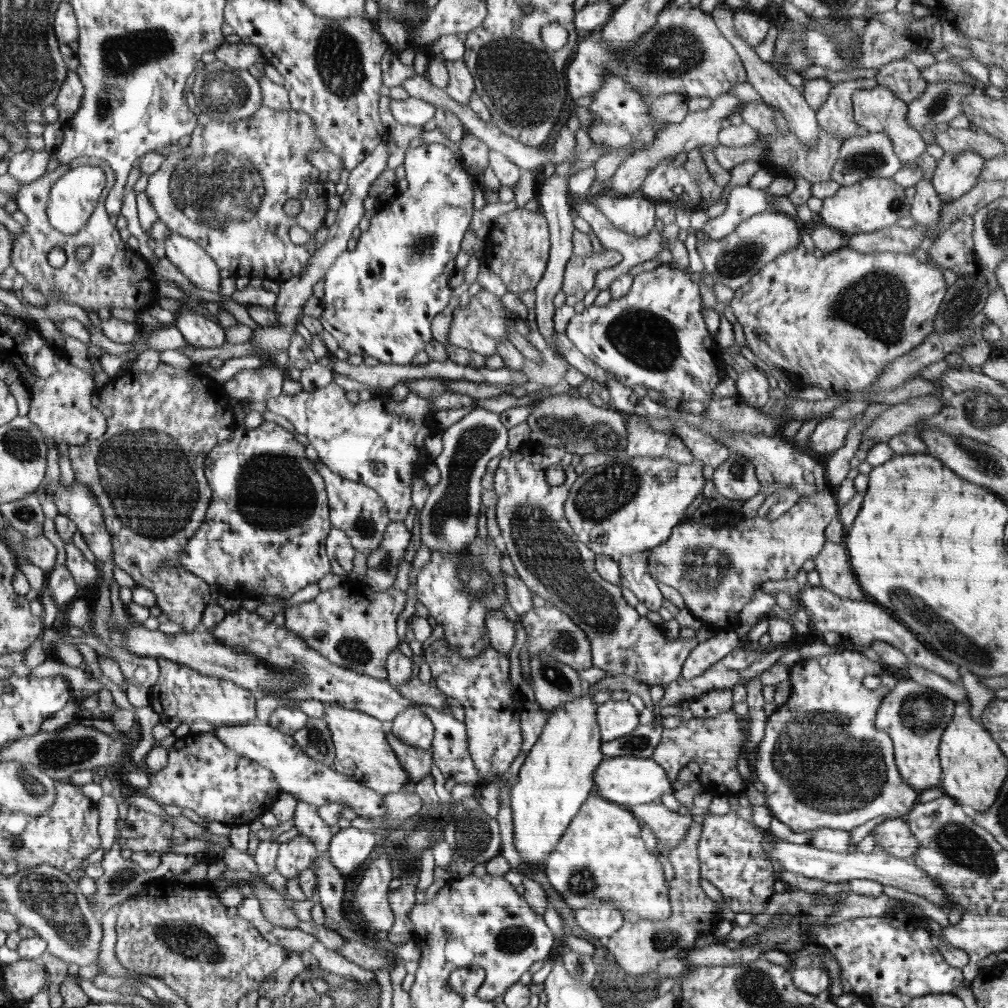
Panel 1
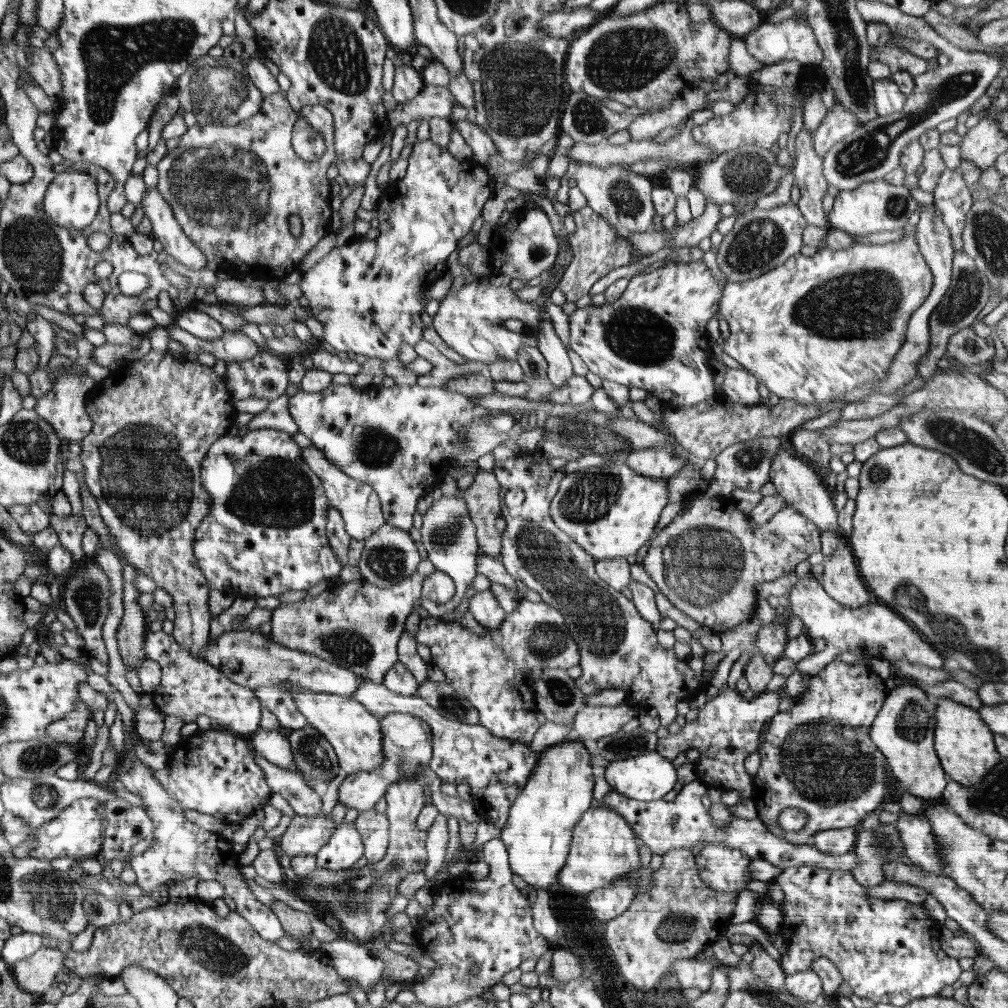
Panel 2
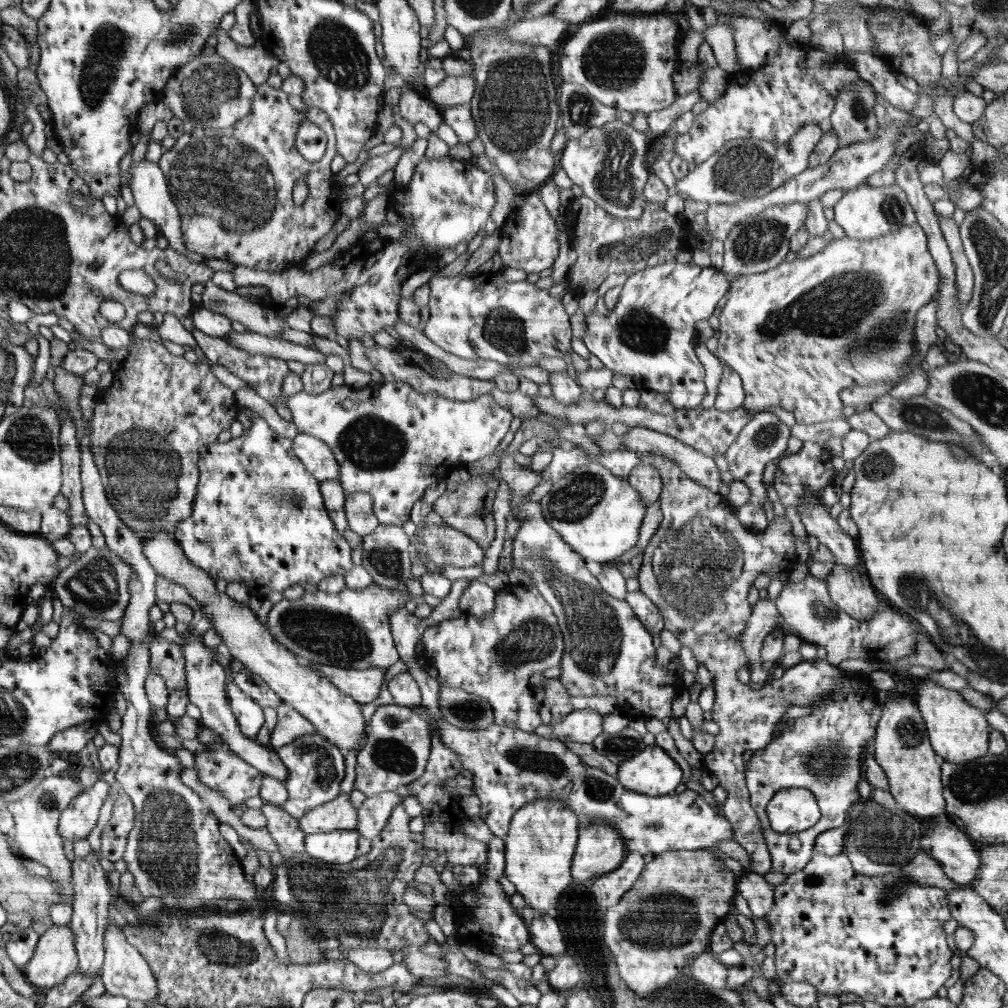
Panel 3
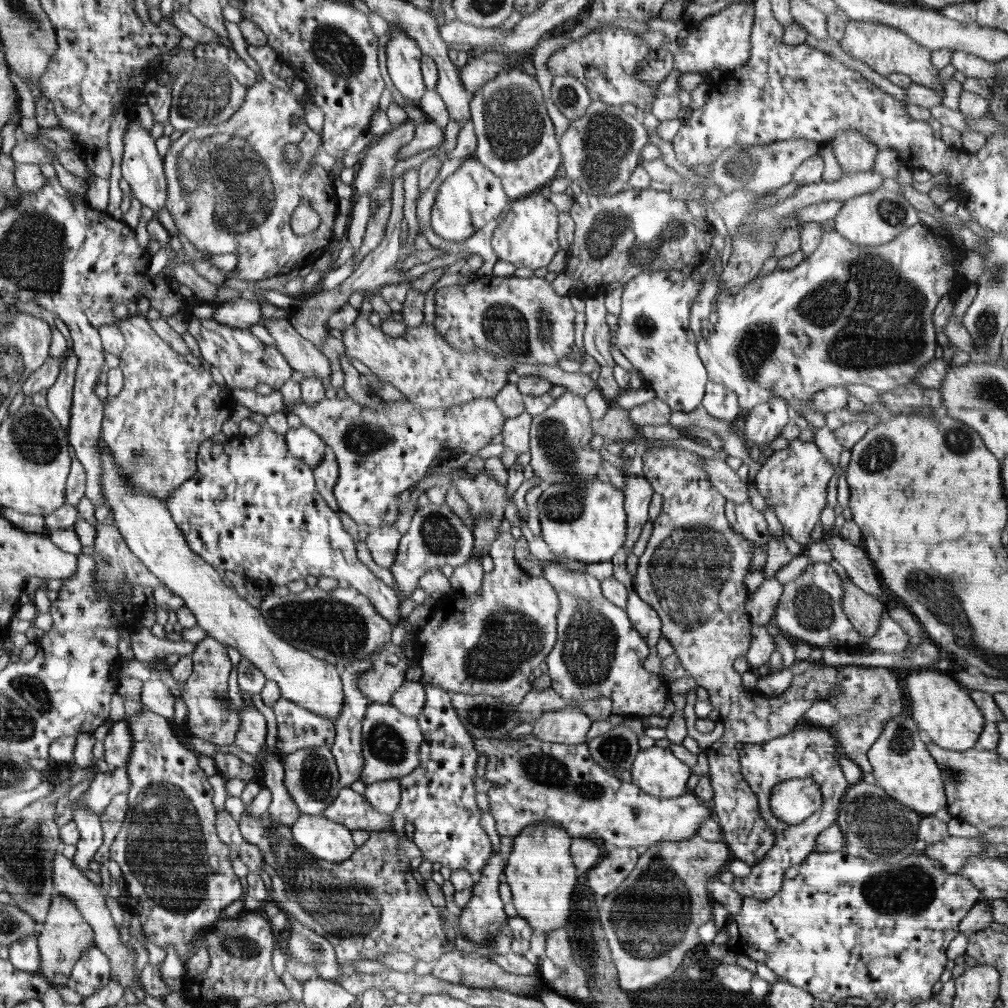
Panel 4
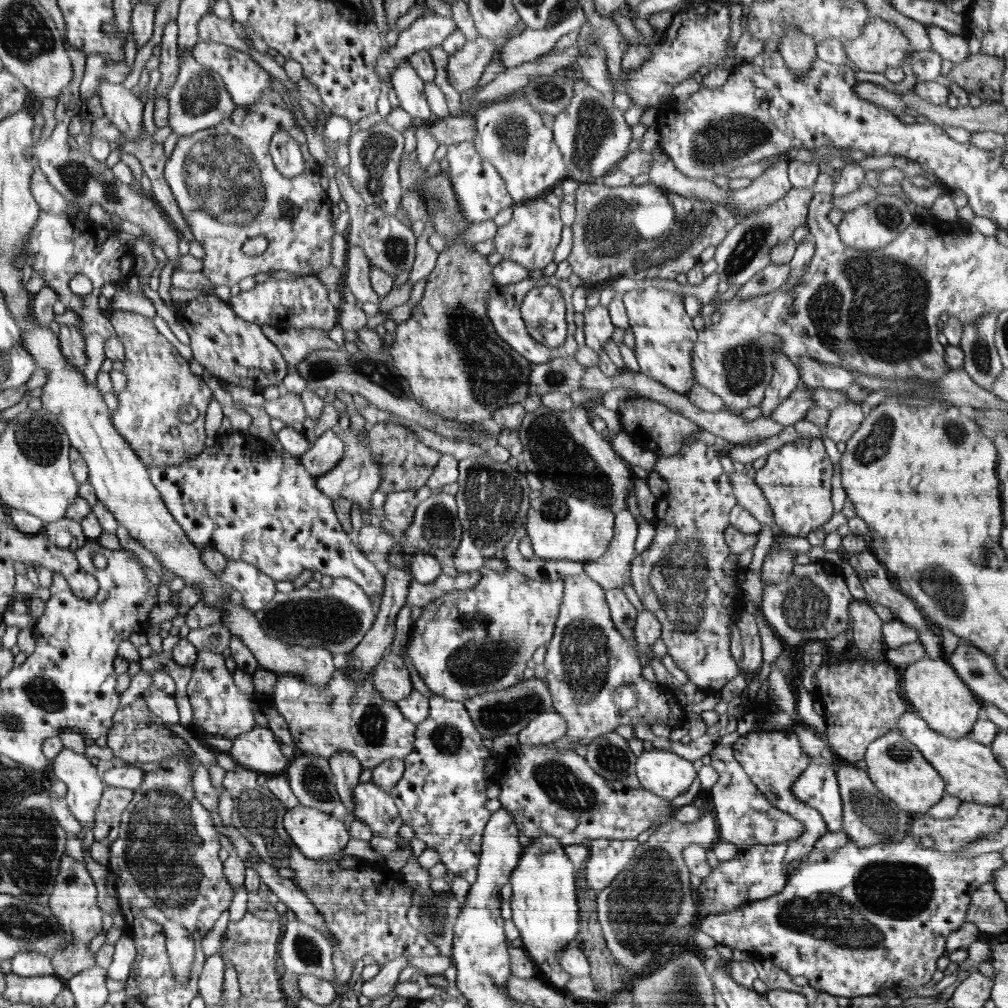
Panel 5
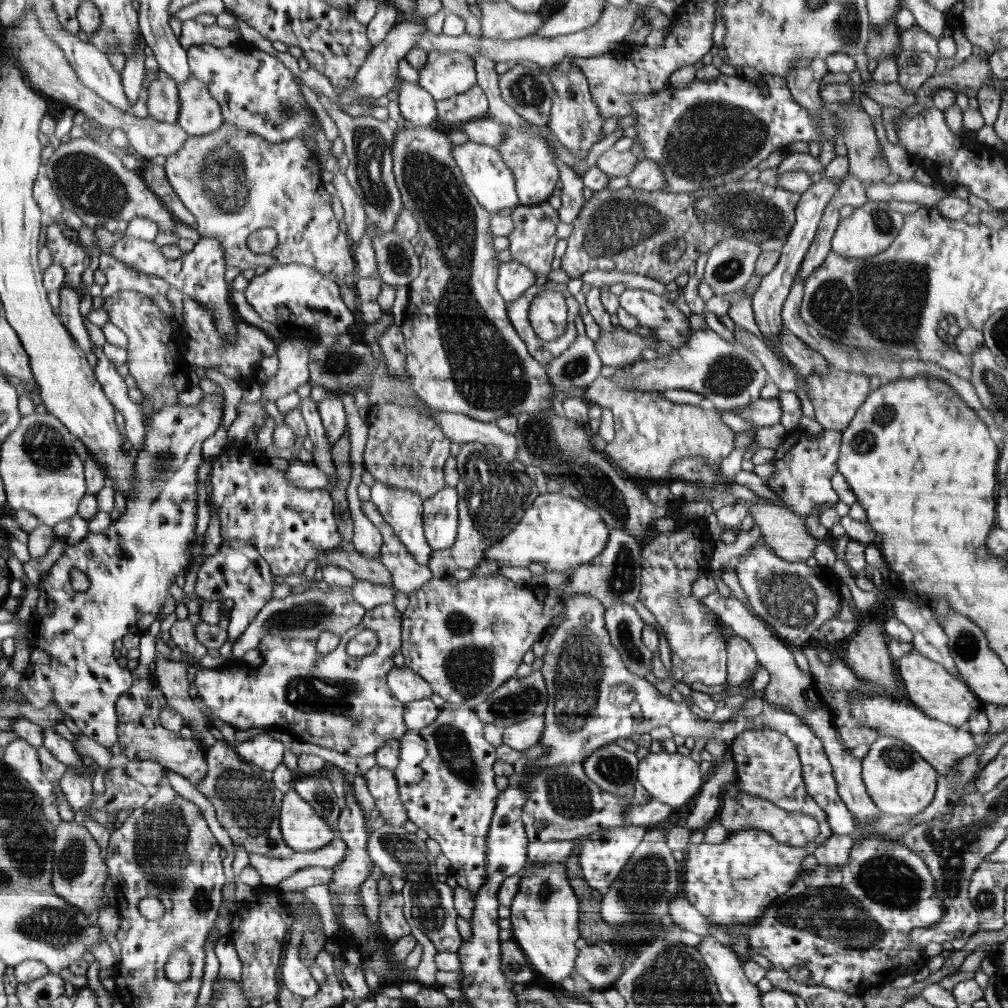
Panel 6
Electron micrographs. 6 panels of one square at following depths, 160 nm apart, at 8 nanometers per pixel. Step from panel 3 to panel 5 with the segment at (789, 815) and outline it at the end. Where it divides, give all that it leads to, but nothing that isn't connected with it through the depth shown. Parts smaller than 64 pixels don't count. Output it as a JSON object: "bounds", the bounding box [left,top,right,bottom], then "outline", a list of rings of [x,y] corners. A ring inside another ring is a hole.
{"bounds":[790,722,843,832],"outline":[[[793,722],[790,730],[800,739],[802,751],[810,757],[808,768],[802,771],[797,781],[792,785],[792,792],[812,809],[816,809],[826,823],[827,830],[838,832],[843,830],[843,802],[839,793],[839,784],[835,775],[836,764],[832,762],[834,754],[824,737],[820,736],[813,728],[806,728]]]}

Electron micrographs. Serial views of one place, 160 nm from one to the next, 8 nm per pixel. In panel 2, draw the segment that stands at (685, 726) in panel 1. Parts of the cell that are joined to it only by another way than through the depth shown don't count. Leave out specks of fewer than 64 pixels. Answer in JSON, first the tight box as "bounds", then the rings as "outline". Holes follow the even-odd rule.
{"bounds":[656,669,810,802],"outline":[[[798,669],[785,678],[782,693],[764,692],[755,695],[751,700],[745,700],[742,693],[730,688],[722,688],[717,696],[710,698],[698,710],[698,718],[694,723],[681,730],[676,735],[669,734],[666,738],[657,740],[656,752],[670,762],[682,752],[696,749],[700,753],[697,763],[698,779],[705,786],[714,786],[722,790],[737,790],[740,802],[749,798],[753,789],[752,777],[744,767],[744,760],[750,754],[758,751],[762,743],[762,734],[766,725],[775,714],[779,713],[779,704],[783,695],[796,699],[804,693],[810,683],[810,674],[798,672]]]}

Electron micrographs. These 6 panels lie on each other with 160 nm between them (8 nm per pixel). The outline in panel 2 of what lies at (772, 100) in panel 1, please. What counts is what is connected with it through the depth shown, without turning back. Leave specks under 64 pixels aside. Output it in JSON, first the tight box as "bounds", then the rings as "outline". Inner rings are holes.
{"bounds":[794,126,828,228],"outline":[[[804,126],[795,140],[794,184],[800,189],[797,208],[808,225],[825,228],[828,218],[822,201],[828,193],[828,184],[824,179],[823,160],[814,151],[813,140],[813,134]]]}

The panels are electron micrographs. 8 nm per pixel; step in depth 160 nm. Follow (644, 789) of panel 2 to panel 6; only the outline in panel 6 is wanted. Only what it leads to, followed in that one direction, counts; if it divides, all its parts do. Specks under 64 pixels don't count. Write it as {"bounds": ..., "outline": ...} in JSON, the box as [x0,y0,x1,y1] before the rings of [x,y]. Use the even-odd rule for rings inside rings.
{"bounds":[636,751,705,808],"outline":[[[663,751],[659,754],[650,753],[640,761],[637,766],[636,778],[648,790],[650,797],[668,803],[674,808],[684,806],[691,798],[694,798],[702,788],[705,779],[700,771],[700,765],[698,762],[694,762],[690,756],[684,756],[678,752],[668,754]]]}

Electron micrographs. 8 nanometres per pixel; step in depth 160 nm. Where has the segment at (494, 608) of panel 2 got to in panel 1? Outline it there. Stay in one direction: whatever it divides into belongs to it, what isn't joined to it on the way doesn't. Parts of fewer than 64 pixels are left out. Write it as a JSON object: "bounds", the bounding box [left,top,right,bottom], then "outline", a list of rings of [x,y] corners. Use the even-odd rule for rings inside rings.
{"bounds":[486,612,516,658],"outline":[[[490,612],[486,616],[486,631],[490,632],[488,639],[492,653],[509,658],[516,641],[516,630],[504,612]]]}

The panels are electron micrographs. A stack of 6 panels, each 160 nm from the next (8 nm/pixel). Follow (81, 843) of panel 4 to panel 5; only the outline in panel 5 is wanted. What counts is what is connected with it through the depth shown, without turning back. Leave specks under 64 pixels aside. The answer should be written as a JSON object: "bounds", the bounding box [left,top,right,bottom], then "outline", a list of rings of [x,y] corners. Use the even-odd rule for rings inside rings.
{"bounds":[50,747,106,831],"outline":[[[66,747],[50,764],[52,773],[67,787],[65,799],[76,820],[93,831],[95,810],[106,787],[98,768],[82,754]]]}

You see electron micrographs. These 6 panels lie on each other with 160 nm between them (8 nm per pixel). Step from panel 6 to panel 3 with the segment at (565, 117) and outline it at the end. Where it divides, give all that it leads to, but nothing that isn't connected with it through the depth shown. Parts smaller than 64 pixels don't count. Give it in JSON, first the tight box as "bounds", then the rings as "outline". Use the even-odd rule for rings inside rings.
{"bounds":[560,112,651,221],"outline":[[[618,112],[618,117],[614,119],[614,122],[608,122],[608,124],[600,127],[592,126],[580,138],[568,139],[565,148],[561,151],[560,166],[572,180],[573,185],[578,186],[583,195],[590,198],[597,206],[608,212],[610,216],[636,221],[646,210],[644,186],[646,186],[646,180],[650,176],[647,161],[651,142],[632,125],[622,122],[620,112]]]}

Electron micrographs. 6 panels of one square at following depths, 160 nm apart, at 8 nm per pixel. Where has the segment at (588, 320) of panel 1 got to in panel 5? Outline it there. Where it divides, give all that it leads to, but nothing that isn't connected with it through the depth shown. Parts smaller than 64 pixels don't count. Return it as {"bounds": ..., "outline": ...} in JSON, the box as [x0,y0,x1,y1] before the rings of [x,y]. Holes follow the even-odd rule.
{"bounds":[623,287,697,395],"outline":[[[656,287],[630,290],[623,294],[623,301],[629,323],[636,340],[634,347],[640,371],[646,376],[661,382],[681,395],[695,384],[691,370],[691,352],[697,339],[696,328],[684,309],[684,296]]]}

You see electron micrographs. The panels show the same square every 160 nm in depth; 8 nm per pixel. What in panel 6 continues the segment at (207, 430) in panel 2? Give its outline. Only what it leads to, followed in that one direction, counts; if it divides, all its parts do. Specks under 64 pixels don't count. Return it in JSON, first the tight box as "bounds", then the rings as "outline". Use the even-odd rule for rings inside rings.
{"bounds":[101,290,191,431],"outline":[[[131,290],[118,291],[108,296],[101,308],[107,312],[109,322],[126,333],[128,339],[126,363],[129,374],[135,378],[137,388],[144,392],[147,399],[140,405],[143,425],[147,431],[150,416],[160,412],[162,408],[176,406],[177,394],[188,390],[188,376],[180,376],[180,374],[188,374],[188,369],[191,368],[182,368],[184,356],[180,354],[178,344],[174,340],[174,330],[168,318],[162,314],[162,310],[148,295]]]}

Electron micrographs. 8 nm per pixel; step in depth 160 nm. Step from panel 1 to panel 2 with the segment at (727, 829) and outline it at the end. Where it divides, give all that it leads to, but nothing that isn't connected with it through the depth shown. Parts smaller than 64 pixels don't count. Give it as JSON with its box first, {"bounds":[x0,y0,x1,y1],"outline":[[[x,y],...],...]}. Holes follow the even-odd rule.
{"bounds":[695,844,751,894],"outline":[[[711,844],[699,855],[695,863],[700,878],[716,892],[737,894],[746,890],[751,878],[749,873],[750,857],[741,850],[732,849],[727,844]]]}

